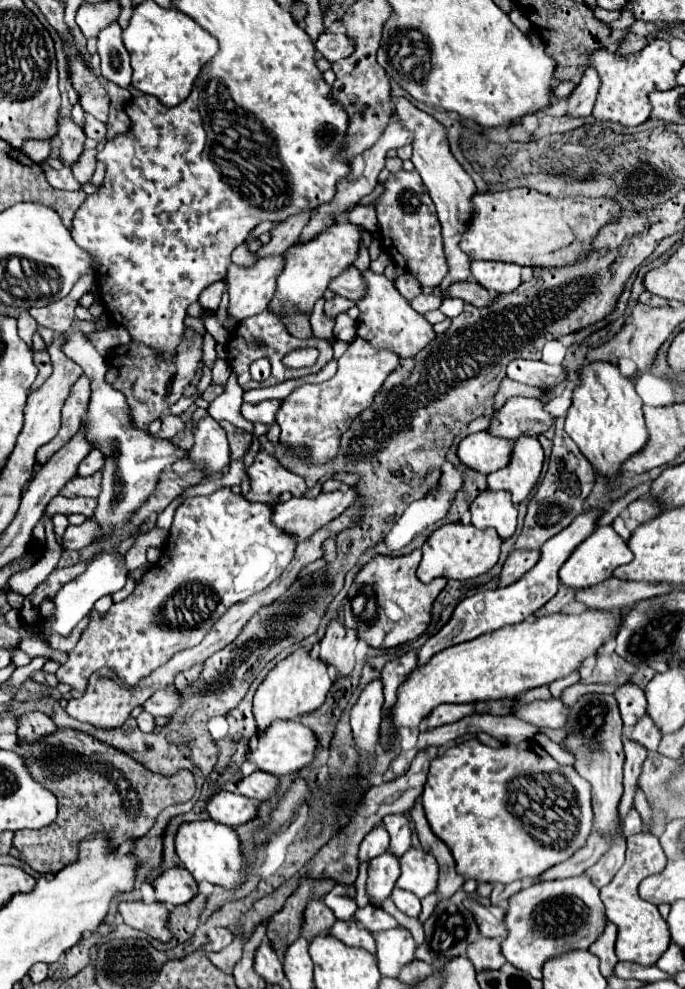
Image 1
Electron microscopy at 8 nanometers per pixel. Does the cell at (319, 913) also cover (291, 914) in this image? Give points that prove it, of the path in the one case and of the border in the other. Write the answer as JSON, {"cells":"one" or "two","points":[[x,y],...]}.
{"cells":"two","points":[[302,935],[301,926],[303,925],[303,914],[305,913],[307,906],[309,906],[309,902],[313,901],[314,899],[323,899]]}

